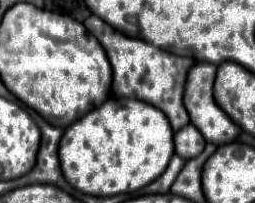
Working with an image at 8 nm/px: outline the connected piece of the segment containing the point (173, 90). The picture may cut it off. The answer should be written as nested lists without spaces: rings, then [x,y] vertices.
[[[98,16],[86,18],[84,26],[92,36],[98,38],[98,42],[108,54],[108,60],[114,70],[114,82],[112,82],[114,98],[136,98],[140,102],[148,102],[150,106],[156,106],[158,110],[164,112],[172,130],[180,130],[180,126],[188,124],[188,112],[184,110],[182,104],[182,90],[184,90],[184,78],[188,74],[186,70],[194,64],[192,58],[170,54],[140,38],[128,38],[118,30],[114,30],[112,26],[108,26]]]

